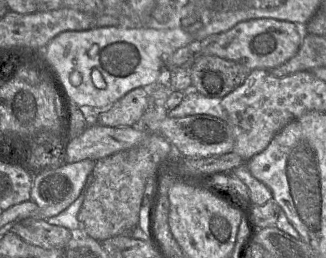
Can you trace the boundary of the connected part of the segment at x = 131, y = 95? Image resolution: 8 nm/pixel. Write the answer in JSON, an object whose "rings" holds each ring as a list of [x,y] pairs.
{"rings":[[[142,87],[135,88],[108,109],[97,111],[97,123],[109,127],[139,125],[148,105],[148,94]]]}

